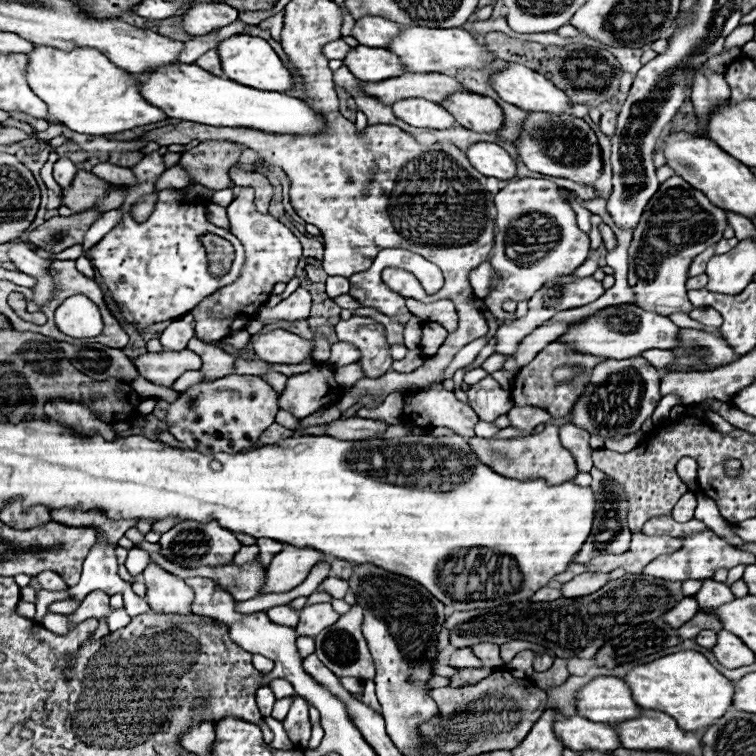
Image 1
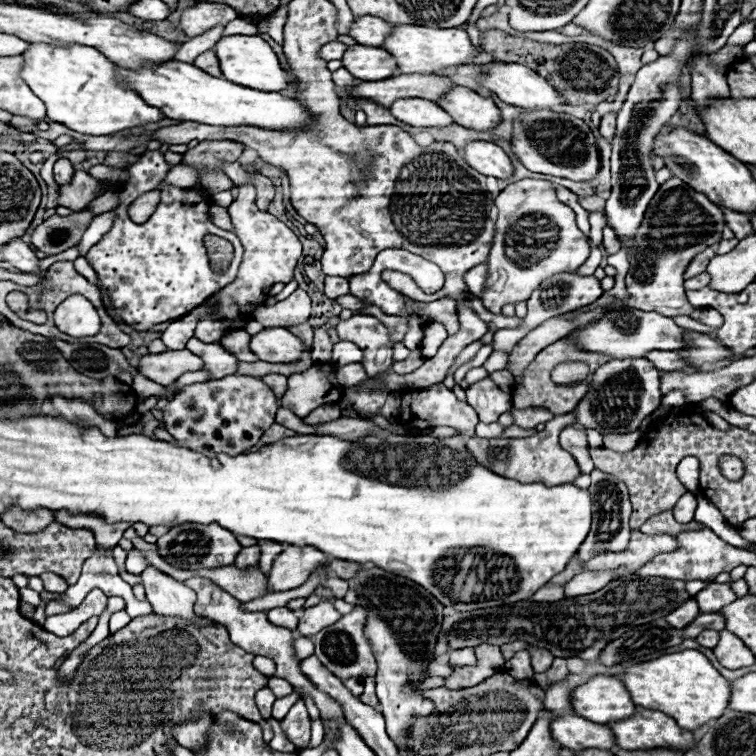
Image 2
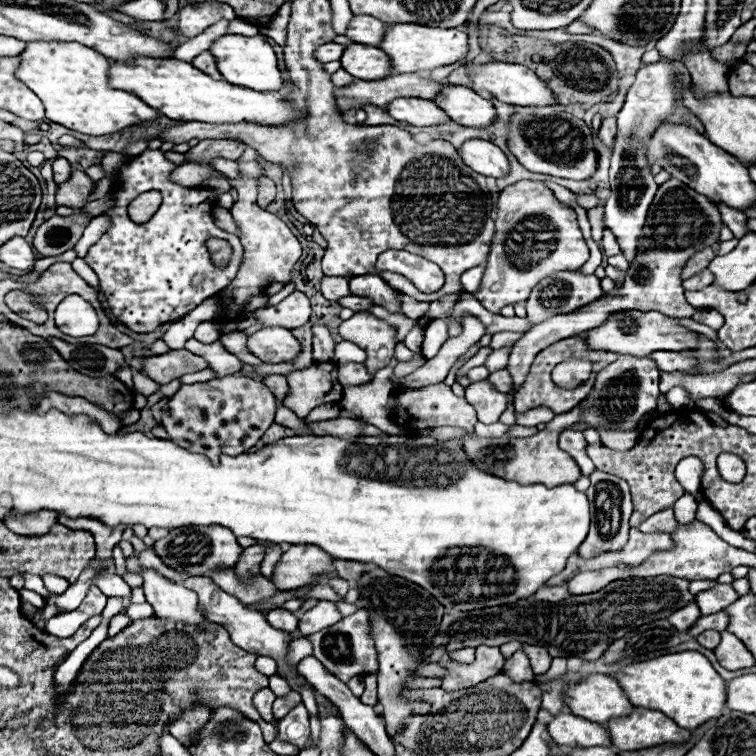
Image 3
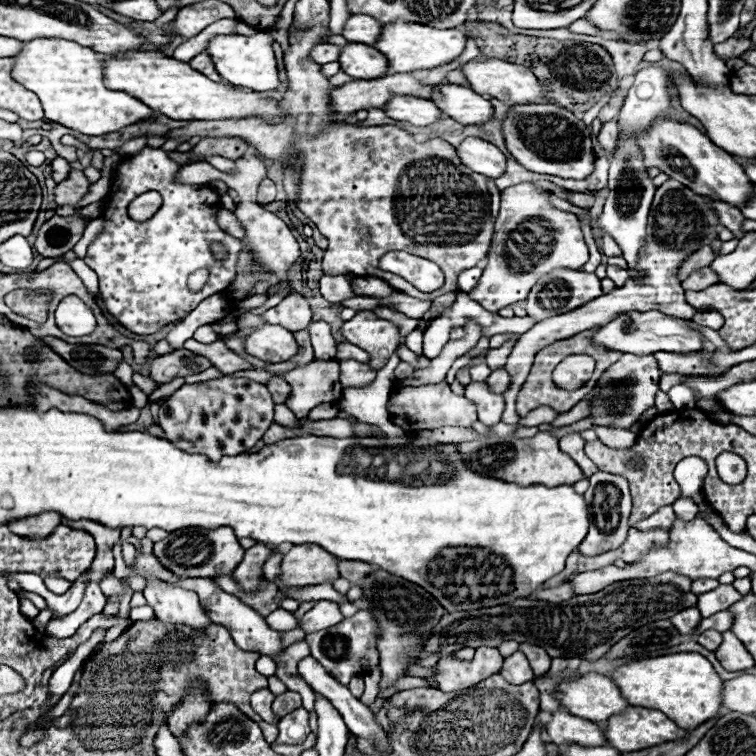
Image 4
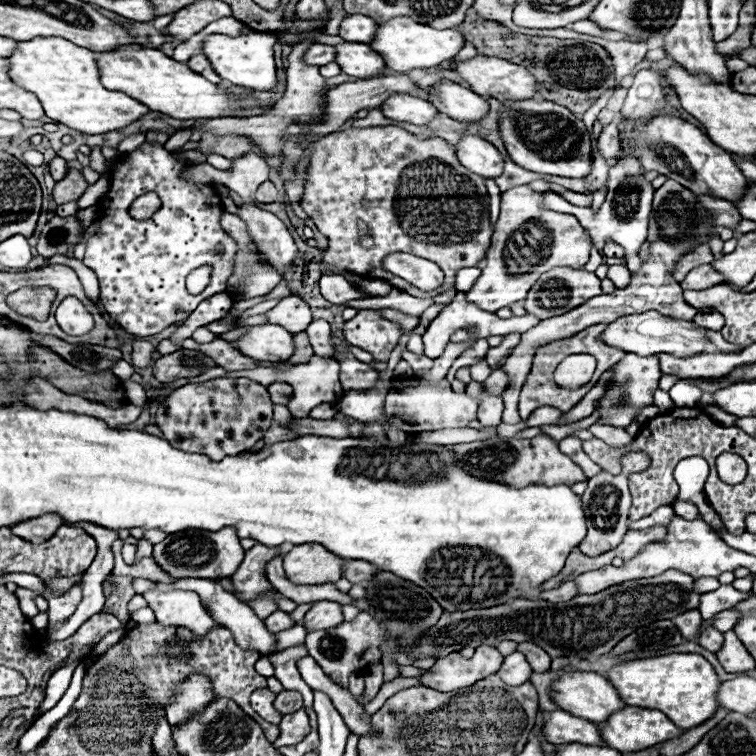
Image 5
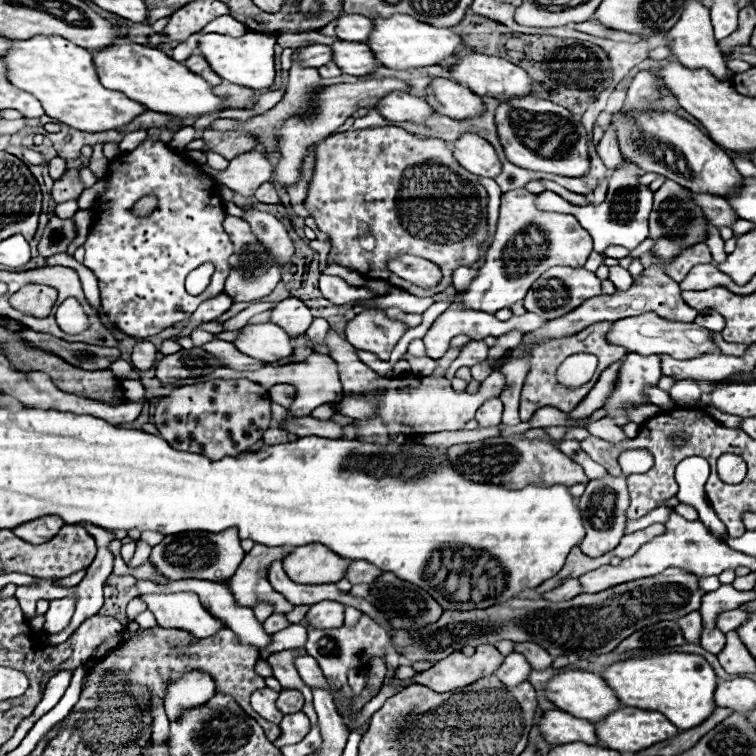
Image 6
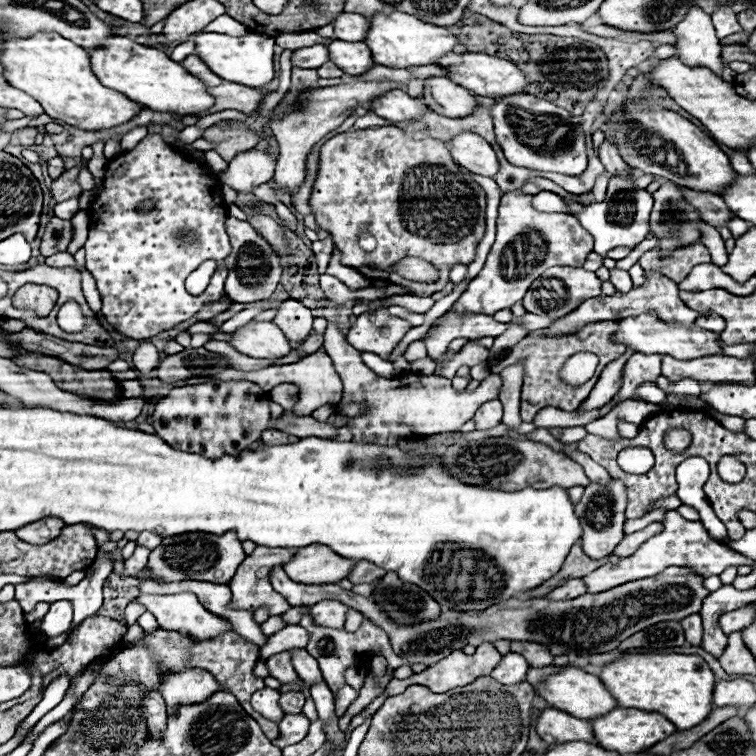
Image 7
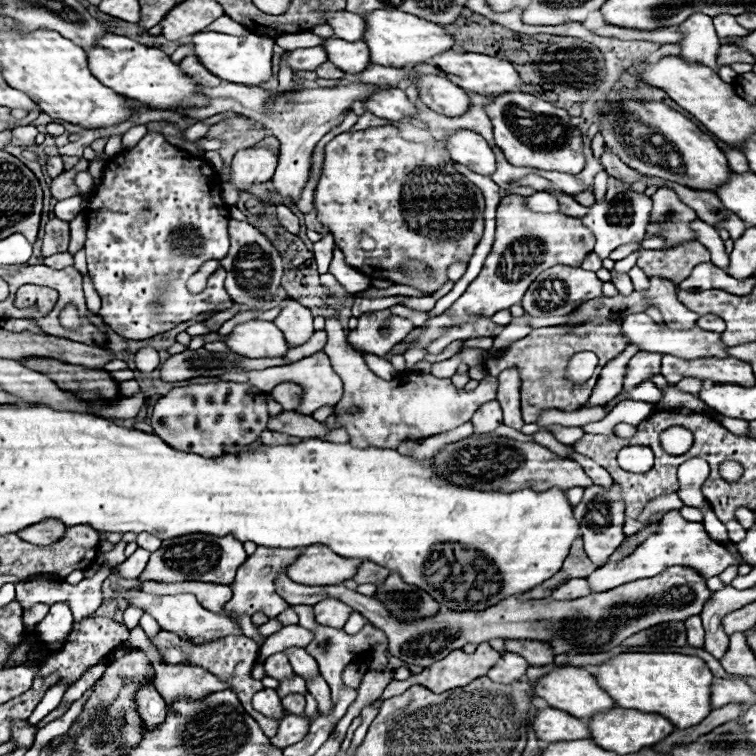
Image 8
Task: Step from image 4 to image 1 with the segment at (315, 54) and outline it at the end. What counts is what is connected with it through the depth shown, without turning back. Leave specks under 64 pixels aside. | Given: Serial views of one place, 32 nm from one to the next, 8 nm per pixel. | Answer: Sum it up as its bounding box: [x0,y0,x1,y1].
[322,40,350,60]

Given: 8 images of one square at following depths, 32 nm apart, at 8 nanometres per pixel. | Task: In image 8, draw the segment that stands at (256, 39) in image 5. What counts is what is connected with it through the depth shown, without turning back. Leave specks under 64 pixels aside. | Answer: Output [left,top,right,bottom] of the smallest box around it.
[192,30,274,86]

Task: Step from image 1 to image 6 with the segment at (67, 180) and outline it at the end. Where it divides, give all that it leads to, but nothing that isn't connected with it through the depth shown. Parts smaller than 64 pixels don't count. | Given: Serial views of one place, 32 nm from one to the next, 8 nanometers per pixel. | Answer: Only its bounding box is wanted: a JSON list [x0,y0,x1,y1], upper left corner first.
[48,158,66,180]

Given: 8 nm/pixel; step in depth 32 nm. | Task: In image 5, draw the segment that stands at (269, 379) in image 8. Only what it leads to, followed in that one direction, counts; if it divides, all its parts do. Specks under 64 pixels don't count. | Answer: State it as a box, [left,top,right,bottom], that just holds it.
[189,356,342,418]

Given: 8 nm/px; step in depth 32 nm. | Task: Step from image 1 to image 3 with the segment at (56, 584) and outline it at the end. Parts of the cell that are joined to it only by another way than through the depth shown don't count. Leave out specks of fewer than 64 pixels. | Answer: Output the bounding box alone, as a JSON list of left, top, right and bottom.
[42,574,70,594]

